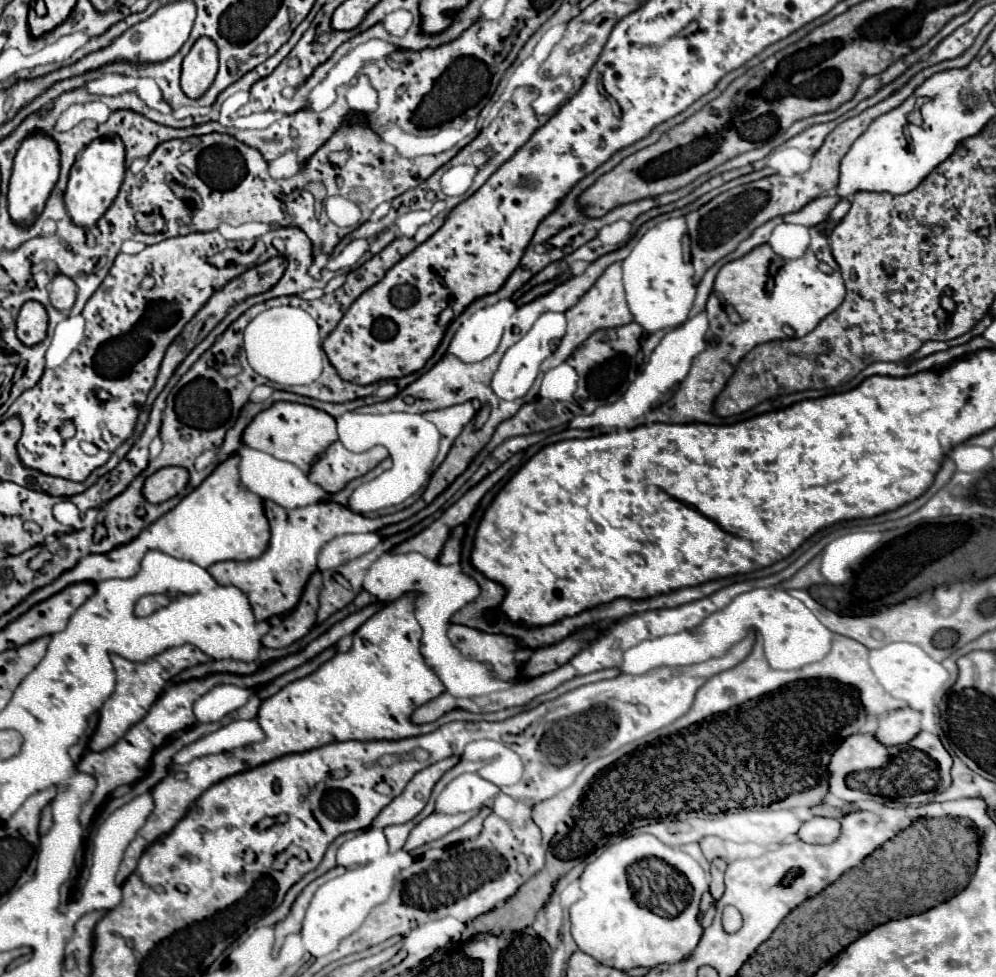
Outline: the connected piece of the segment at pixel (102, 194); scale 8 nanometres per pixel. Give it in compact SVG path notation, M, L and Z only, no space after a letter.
M103 137L89 143L77 157L65 189L65 207L71 221L79 227L91 227L111 207L125 177L125 147L119 137Z

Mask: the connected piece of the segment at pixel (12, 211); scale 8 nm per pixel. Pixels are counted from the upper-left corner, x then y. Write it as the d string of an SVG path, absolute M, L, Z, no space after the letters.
M35 133L27 137L17 151L13 175L9 181L9 195L7 195L9 215L21 229L29 229L37 221L37 217L43 213L45 203L57 179L59 179L59 151L55 141L43 133Z

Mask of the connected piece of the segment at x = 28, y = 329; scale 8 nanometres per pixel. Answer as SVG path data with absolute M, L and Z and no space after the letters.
M27 301L21 307L21 313L17 315L17 339L33 347L41 343L47 335L47 313L41 303L37 301Z

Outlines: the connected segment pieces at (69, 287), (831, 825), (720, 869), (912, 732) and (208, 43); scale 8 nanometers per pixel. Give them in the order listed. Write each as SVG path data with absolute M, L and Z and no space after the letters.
M57 275L51 283L51 291L49 291L49 299L51 305L59 311L69 311L75 303L75 283L65 277L65 275Z
M811 817L805 821L797 833L797 837L805 843L817 843L817 845L827 845L833 843L839 835L839 823L837 819L827 819L827 817Z
M717 857L711 861L711 895L715 899L719 899L723 895L723 873L727 869L727 861Z
M911 707L895 709L895 711L879 717L875 739L881 745L907 743L919 733L919 719L921 719L921 713Z
M201 37L183 59L181 89L187 97L199 99L211 87L215 75L217 75L217 45L211 39Z

